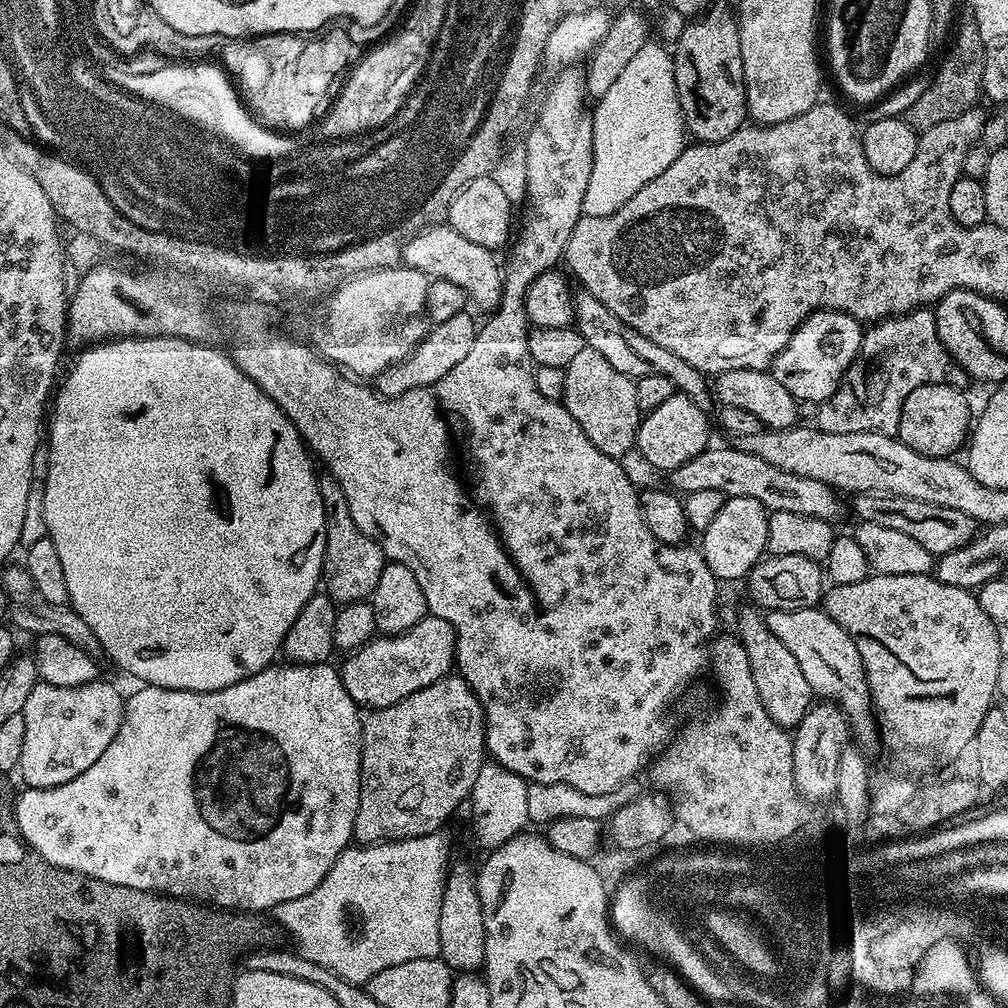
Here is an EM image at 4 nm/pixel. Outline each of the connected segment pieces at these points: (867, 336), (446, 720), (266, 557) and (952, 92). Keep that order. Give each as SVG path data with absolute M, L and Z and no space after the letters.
M931 307L915 308L912 312L905 312L902 316L890 316L886 320L875 321L865 331L862 338L860 352L854 362L844 371L840 385L830 394L830 398L815 409L815 427L826 434L865 434L866 431L895 437L900 431L902 418L902 402L910 398L910 394L918 386L931 384L955 384L964 386L970 377L964 367L953 360L938 338L936 314Z
M459 674L446 675L438 682L402 698L402 702L394 702L394 706L369 711L362 720L360 801L353 837L361 845L366 845L440 832L460 803L471 797L474 778L478 778L478 770L484 763L484 707Z
M117 338L85 347L81 352L84 353L77 358L76 365L69 370L64 385L62 385L63 380L59 385L54 396L54 403L50 408L50 423L46 428L48 469L42 473L45 484L45 530L54 542L55 548L58 549L58 559L62 561L62 574L66 578L68 604L76 611L78 618L82 618L82 622L86 622L86 626L90 626L90 631L94 633L94 638L98 638L105 657L108 655L122 671L137 676L140 682L153 688L209 692L210 690L222 690L226 686L234 686L238 682L258 674L281 655L286 634L290 630L290 626L294 626L294 618L298 618L298 614L302 614L302 606L306 606L306 602L310 602L310 598L317 595L322 584L324 551L326 550L326 514L322 506L318 472L312 469L313 457L310 455L308 445L305 444L299 430L294 426L294 422L290 422L286 413L257 384L243 376L236 365L230 362L227 355L220 356L220 352L215 346L209 346L204 352L184 352L184 340L181 344L131 344L127 338Z
M970 2L963 3L957 13L957 22L954 30L954 42L940 64L936 74L931 77L922 96L908 110L903 119L917 132L932 129L939 122L949 121L958 114L971 111L983 95L982 73L985 61L984 39L978 31L977 19L974 18L974 8Z

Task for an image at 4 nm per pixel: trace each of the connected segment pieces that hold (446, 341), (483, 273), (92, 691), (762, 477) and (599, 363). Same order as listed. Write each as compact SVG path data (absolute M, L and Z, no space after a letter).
M467 311L459 312L454 318L450 318L450 322L435 325L423 342L401 364L395 364L392 368L386 369L381 376L375 377L375 391L386 397L401 396L408 390L425 388L438 382L440 378L446 378L446 374L450 374L450 370L454 370L454 366L458 366L458 362L462 362L462 358L466 358L466 354L470 354L474 346L478 324L468 315Z
M448 223L433 224L422 230L414 237L410 237L404 246L403 263L409 268L418 270L423 276L432 280L449 280L454 286L462 286L465 297L472 300L480 308L494 310L500 305L502 290L504 289L504 273L501 261L496 261L497 253L486 246L478 246L462 238L458 230L454 230Z
M103 678L82 686L50 686L39 682L26 700L23 710L26 739L22 741L22 758L18 776L30 788L53 788L70 778L78 778L82 770L90 770L102 750L114 742L124 717L125 697Z
M709 446L702 454L682 462L670 473L671 487L677 493L687 494L694 490L718 490L725 498L758 498L769 512L786 514L806 514L806 518L822 518L836 522L840 516L841 493L835 488L814 478L802 477L801 474L787 473L778 466L772 466L765 458L743 452L740 448L715 448Z
M585 346L570 366L564 369L566 374L566 390L563 406L568 413L582 426L582 434L602 450L602 454L624 458L636 446L636 435L640 429L642 413L638 406L636 381L626 374L618 374L598 350Z

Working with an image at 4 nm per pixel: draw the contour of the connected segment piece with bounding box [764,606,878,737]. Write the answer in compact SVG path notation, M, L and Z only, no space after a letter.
M823 607L803 608L802 610L774 610L764 617L766 626L802 669L806 682L810 682L813 693L828 702L839 704L853 733L860 736L875 737L878 732L874 723L872 695L866 682L864 663L858 654L858 646L854 646L852 636L825 614Z

